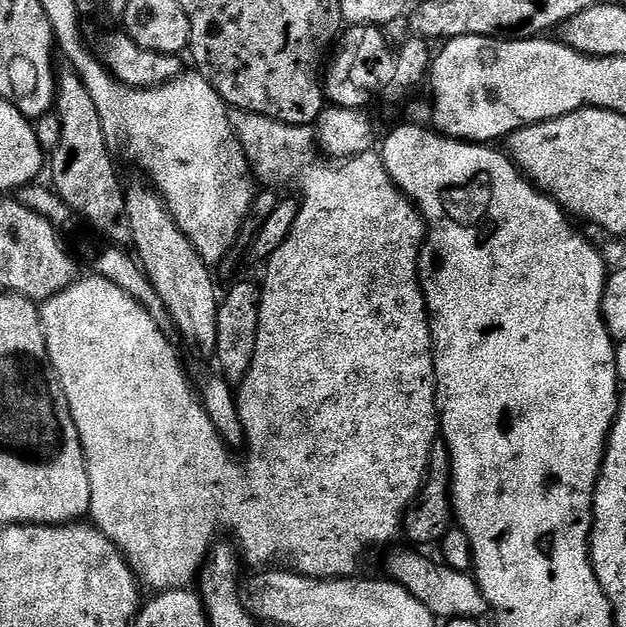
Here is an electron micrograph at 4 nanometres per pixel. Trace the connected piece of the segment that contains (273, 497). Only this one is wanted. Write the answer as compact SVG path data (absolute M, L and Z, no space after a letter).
M371 150L353 156L350 160L341 162L326 162L330 164L322 164L318 170L310 170L306 174L306 197L301 197L298 206L298 217L292 226L292 234L288 234L288 238L284 238L284 246L280 246L280 250L276 250L276 254L272 254L266 268L266 281L261 281L260 287L262 297L260 298L260 330L256 338L256 354L252 366L248 370L248 374L242 379L242 383L237 385L236 399L238 401L238 409L240 410L240 422L244 422L244 434L246 442L244 445L244 453L246 452L246 461L243 464L234 464L235 453L226 447L226 444L220 438L220 434L216 430L216 426L212 426L212 418L208 418L208 414L204 410L199 393L190 385L190 380L186 377L186 372L182 369L182 364L178 361L178 352L173 348L171 337L164 335L156 326L156 322L152 318L152 314L148 314L148 310L144 310L144 306L140 306L140 302L136 302L128 294L124 294L124 290L120 290L120 286L112 286L112 282L108 282L102 276L87 274L86 277L75 279L73 284L68 285L60 294L56 294L51 300L45 301L41 305L42 329L46 335L46 355L50 357L50 365L54 367L54 372L58 376L60 386L64 390L64 394L68 398L68 406L70 413L74 419L76 430L80 434L80 442L84 450L84 458L86 459L86 469L88 470L88 486L90 487L90 511L89 519L94 527L103 532L112 543L119 548L122 555L130 562L130 568L134 575L138 577L143 585L146 584L150 588L154 588L155 593L169 592L171 588L189 589L190 584L199 579L202 571L202 565L206 562L206 557L215 543L216 538L221 532L231 532L235 536L236 547L240 553L241 559L246 560L250 564L258 564L254 566L285 566L287 569L299 572L301 576L311 576L314 580L336 580L339 578L354 578L359 575L358 563L362 560L366 548L374 548L377 544L390 544L397 536L400 536L400 529L404 524L404 517L408 509L418 499L430 471L430 455L432 454L432 446L434 441L440 436L440 417L438 414L438 385L434 383L434 339L430 333L430 314L426 311L426 299L422 293L422 282L418 278L418 257L420 249L426 239L426 225L422 215L419 214L413 202L409 200L401 190L394 185L392 178L388 174L388 170L384 166L381 155L377 151Z

